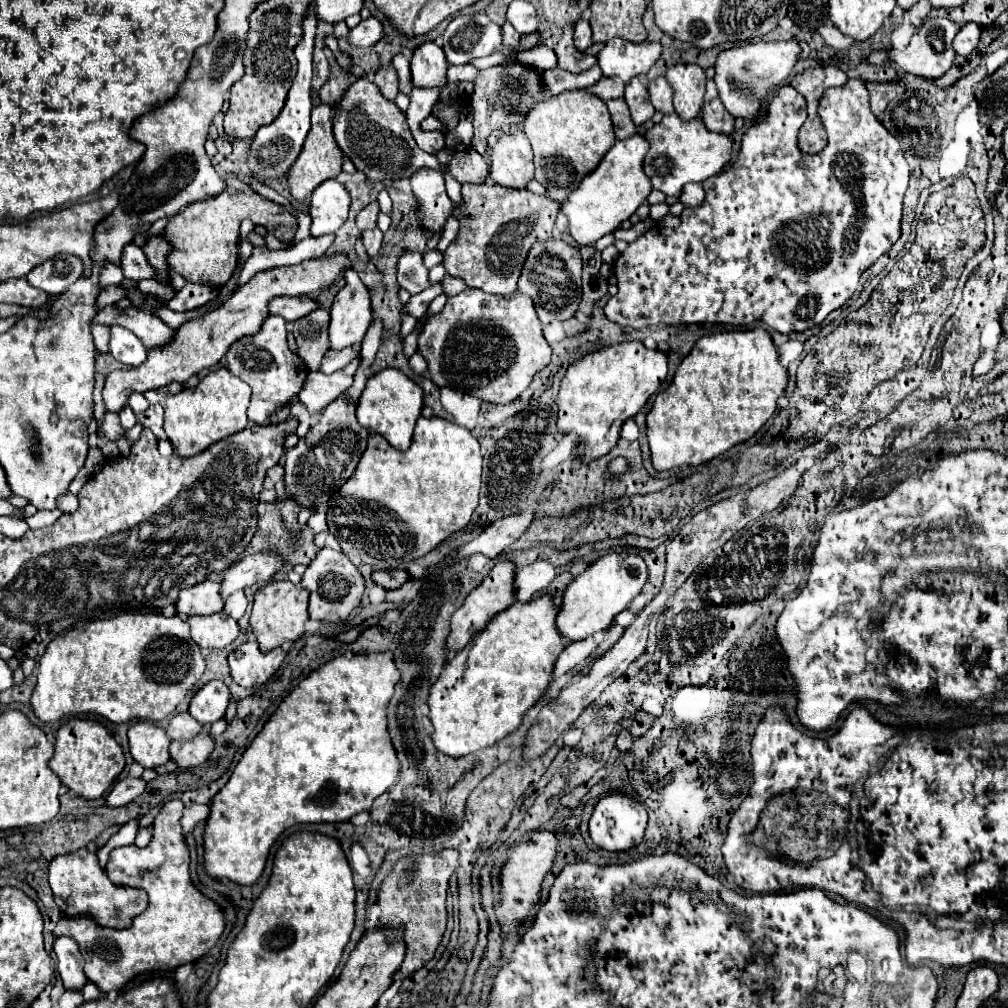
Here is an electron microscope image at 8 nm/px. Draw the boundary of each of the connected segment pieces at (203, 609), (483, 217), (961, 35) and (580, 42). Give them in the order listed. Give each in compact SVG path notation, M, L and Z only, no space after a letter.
M204 580L192 588L182 590L176 608L188 616L220 612L224 608L224 600L220 596L220 582Z
M462 184L462 206L452 208L460 222L454 242L444 252L444 268L450 276L462 278L468 288L480 288L488 294L516 292L520 270L530 248L536 242L548 242L560 202L534 194L526 188L514 190L490 184Z
M968 22L966 26L962 26L960 32L956 34L954 44L952 44L956 48L956 54L962 54L962 56L970 54L980 40L980 32L982 32L982 26L978 26L974 22Z
M578 20L576 22L576 26L574 26L574 46L578 48L578 50L584 50L584 48L588 48L590 44L592 44L592 30L590 30L590 24L588 24L588 20Z

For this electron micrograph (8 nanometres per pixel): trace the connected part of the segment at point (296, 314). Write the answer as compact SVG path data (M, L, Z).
M280 296L274 298L270 302L270 314L278 314L282 316L286 322L294 322L306 314L310 314L312 310L316 310L320 304L308 296Z

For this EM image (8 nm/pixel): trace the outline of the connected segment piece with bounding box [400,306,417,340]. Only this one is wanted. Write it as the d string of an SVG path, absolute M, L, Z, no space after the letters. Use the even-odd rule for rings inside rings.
M402 307L402 322L400 330L400 340L405 338L416 326L417 319L406 312L406 307Z

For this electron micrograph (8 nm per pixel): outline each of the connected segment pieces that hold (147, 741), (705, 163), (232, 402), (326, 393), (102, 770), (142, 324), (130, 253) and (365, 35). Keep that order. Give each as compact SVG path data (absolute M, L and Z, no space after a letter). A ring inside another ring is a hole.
M136 722L128 730L128 744L132 758L144 768L156 768L170 760L170 738L164 728L152 722Z
M676 114L664 116L660 124L646 130L644 138L650 142L650 150L644 156L644 172L652 182L652 188L666 196L680 196L684 184L704 182L718 174L730 162L730 138L726 134L710 132L700 118L682 120Z
M226 368L212 370L200 380L196 388L184 388L182 392L168 396L164 404L164 430L178 456L194 456L204 452L210 444L232 436L246 428L246 408L250 402L250 386L236 378Z
M356 358L346 368L338 370L334 374L310 372L302 392L298 394L298 398L304 404L308 404L308 412L310 414L322 412L332 400L336 400L344 390L348 390L352 386L352 378L354 378L358 364L360 364L360 360Z
M72 718L64 722L56 732L56 750L50 760L52 772L60 782L82 798L100 798L124 770L124 754L112 734L96 720Z
M106 306L95 315L93 323L120 324L130 332L134 332L144 342L146 348L166 346L172 342L172 336L176 334L176 330L170 328L166 322L162 322L156 314L138 308L116 310L114 306Z
M134 242L128 244L128 248L124 248L124 260L120 260L120 266L124 270L124 276L132 278L132 280L154 278L156 276L154 268L148 264L142 248L138 248Z
M370 16L368 20L362 20L356 28L348 32L348 42L354 48L374 46L380 38L382 38L382 24L374 16Z

